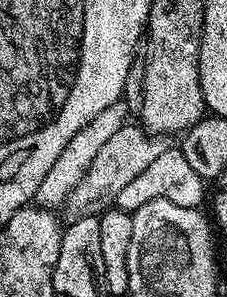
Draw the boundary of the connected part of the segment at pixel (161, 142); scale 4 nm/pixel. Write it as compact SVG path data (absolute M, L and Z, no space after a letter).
M127 124L120 128L120 132L108 136L108 140L100 148L95 159L92 160L92 168L84 174L84 180L76 184L66 201L64 213L70 222L80 220L84 216L93 218L101 216L105 210L114 206L116 196L120 196L121 190L130 183L130 181L140 176L152 160L156 160L165 150L171 149L172 142L164 134L147 134L138 124Z

